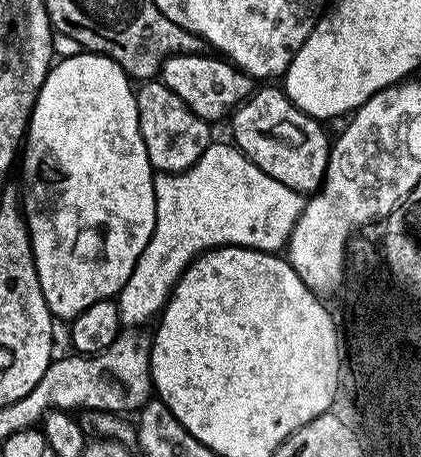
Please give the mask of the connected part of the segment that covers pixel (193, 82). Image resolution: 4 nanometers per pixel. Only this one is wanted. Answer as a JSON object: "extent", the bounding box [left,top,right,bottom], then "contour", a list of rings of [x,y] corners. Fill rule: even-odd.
{"extent":[160,53,256,120],"contour":[[[210,53],[168,56],[162,62],[160,82],[168,85],[168,89],[172,89],[172,93],[176,93],[176,97],[180,97],[180,101],[184,101],[184,105],[188,105],[188,109],[192,109],[192,113],[196,113],[201,119],[225,120],[238,104],[243,103],[252,94],[256,83],[245,71],[235,67],[225,58],[206,54]]]}

